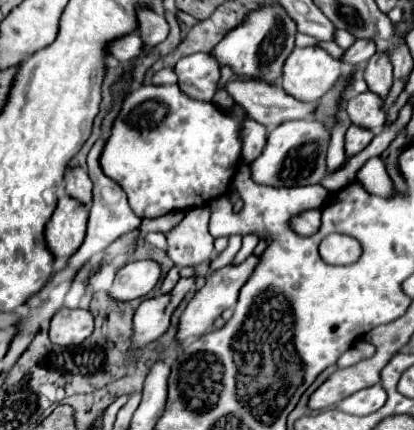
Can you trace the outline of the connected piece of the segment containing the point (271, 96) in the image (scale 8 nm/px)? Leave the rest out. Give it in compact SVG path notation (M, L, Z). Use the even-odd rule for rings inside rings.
M233 79L225 85L243 111L261 125L281 125L291 119L311 119L315 103L301 103L287 95L279 85L259 85L257 81Z

